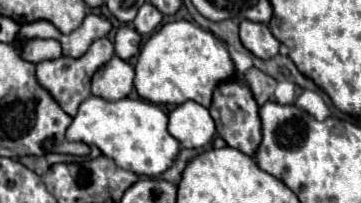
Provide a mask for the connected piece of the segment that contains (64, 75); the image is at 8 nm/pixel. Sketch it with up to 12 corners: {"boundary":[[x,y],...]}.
{"boundary":[[107,38],[83,58],[37,64],[37,82],[75,116],[91,76],[113,58]]}

